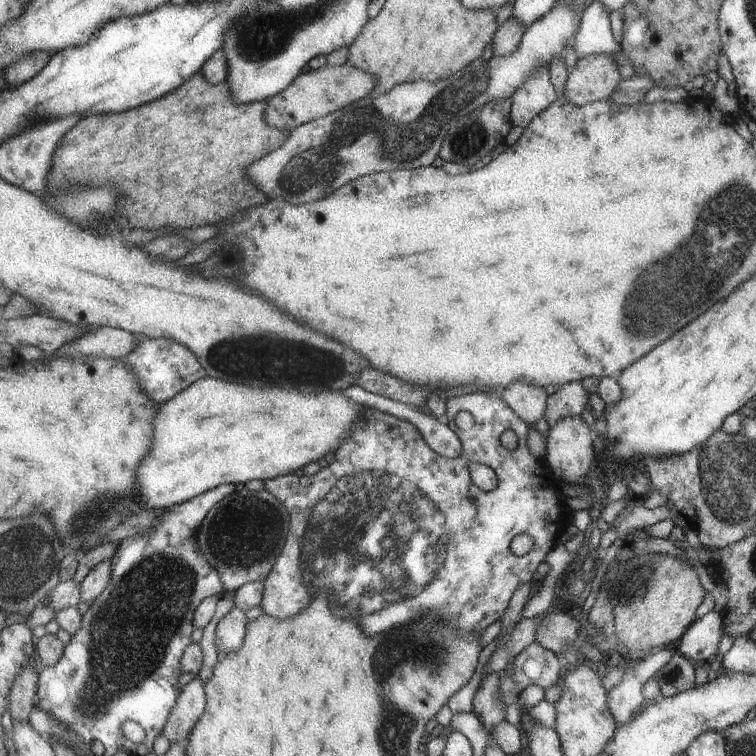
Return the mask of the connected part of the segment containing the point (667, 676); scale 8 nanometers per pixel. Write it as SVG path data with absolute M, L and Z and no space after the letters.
M675 652L671 660L655 672L655 680L661 686L661 696L671 698L695 688L695 666Z

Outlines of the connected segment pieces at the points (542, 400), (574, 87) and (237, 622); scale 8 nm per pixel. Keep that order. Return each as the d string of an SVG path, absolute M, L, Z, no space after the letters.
M515 382L497 394L503 398L507 408L515 412L515 416L525 424L535 426L537 420L545 416L545 408L547 408L545 388L531 388L521 382Z
M585 56L577 60L573 70L567 74L563 98L577 108L593 102L607 102L621 78L623 76L611 56Z
M233 608L219 624L217 630L217 646L221 650L219 660L223 660L223 656L231 650L237 650L239 646L243 646L243 640L247 636L247 616L241 608Z

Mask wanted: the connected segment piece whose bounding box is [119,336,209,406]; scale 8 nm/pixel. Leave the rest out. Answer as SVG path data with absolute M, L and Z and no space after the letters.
M139 336L139 340L141 340L141 344L139 344L129 356L119 358L119 360L123 360L123 364L131 366L131 370L135 372L135 378L139 380L141 392L143 392L153 404L161 406L161 404L169 402L173 396L179 396L179 392L191 388L193 384L199 384L199 380L209 378L209 374L207 374L203 362L199 360L199 356L197 356L191 348L187 348L185 344L181 344L179 340L173 340L173 338L157 338L157 340L155 340L155 338L149 338L149 336Z

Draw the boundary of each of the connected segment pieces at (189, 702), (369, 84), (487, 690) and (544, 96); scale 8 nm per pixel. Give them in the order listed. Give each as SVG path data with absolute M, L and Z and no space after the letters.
M199 674L193 676L193 680L183 688L183 696L179 698L179 704L175 706L175 712L171 714L171 720L167 722L165 736L171 742L183 740L187 742L193 728L203 718L209 698L207 698L207 684L203 682Z
M325 66L321 70L311 70L301 74L291 88L279 92L269 100L267 106L267 122L281 130L297 130L313 120L319 120L331 112L337 112L345 106L355 104L361 98L367 98L371 90L377 86L377 76L363 72L353 66Z
M491 674L481 686L479 690L475 692L473 696L473 708L471 708L471 714L479 718L479 722L487 728L505 720L505 706L501 704L503 700L497 700L495 696L495 686L497 686L497 676L499 674Z
M539 68L513 96L511 96L511 122L517 128L527 128L535 116L545 112L557 100L549 84L549 70Z

